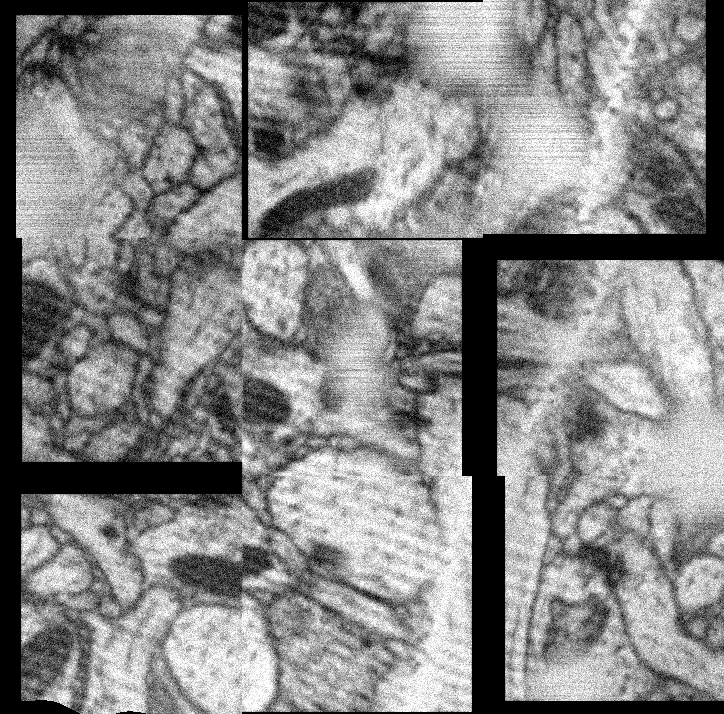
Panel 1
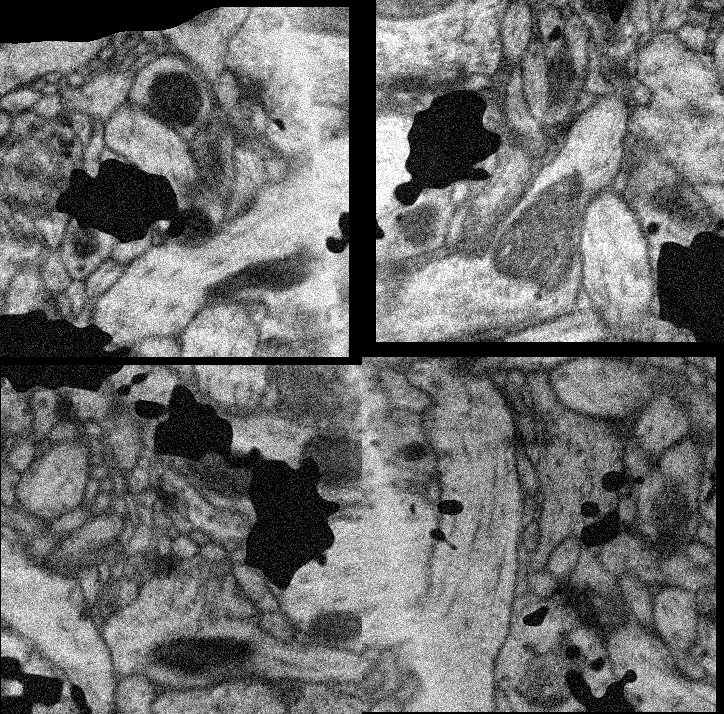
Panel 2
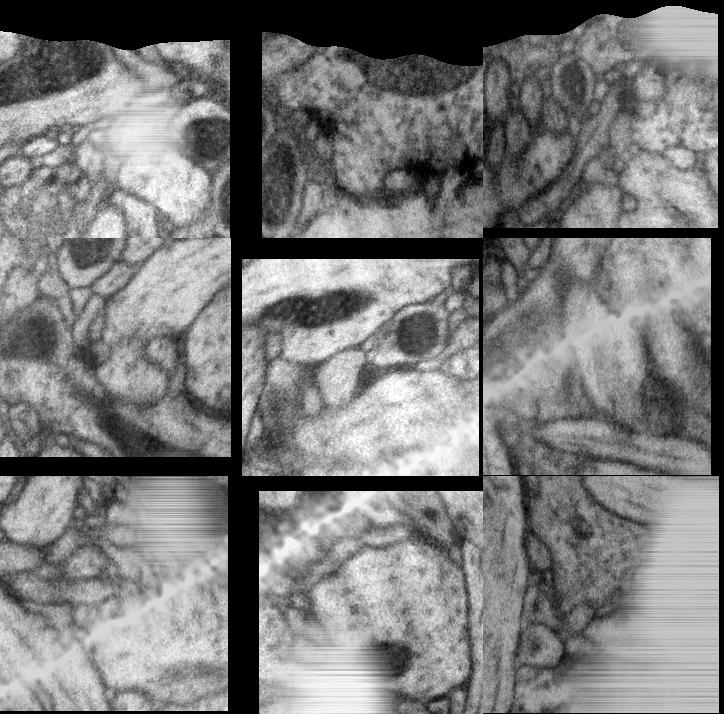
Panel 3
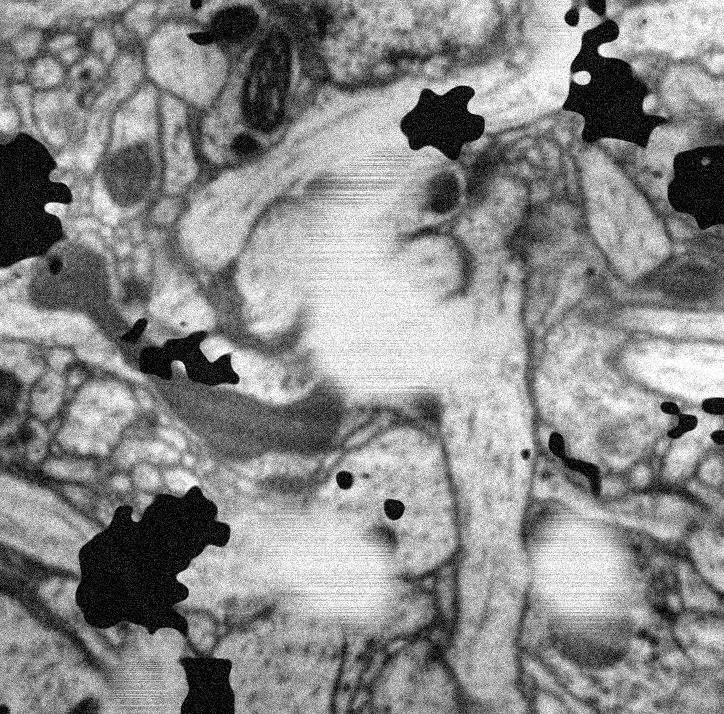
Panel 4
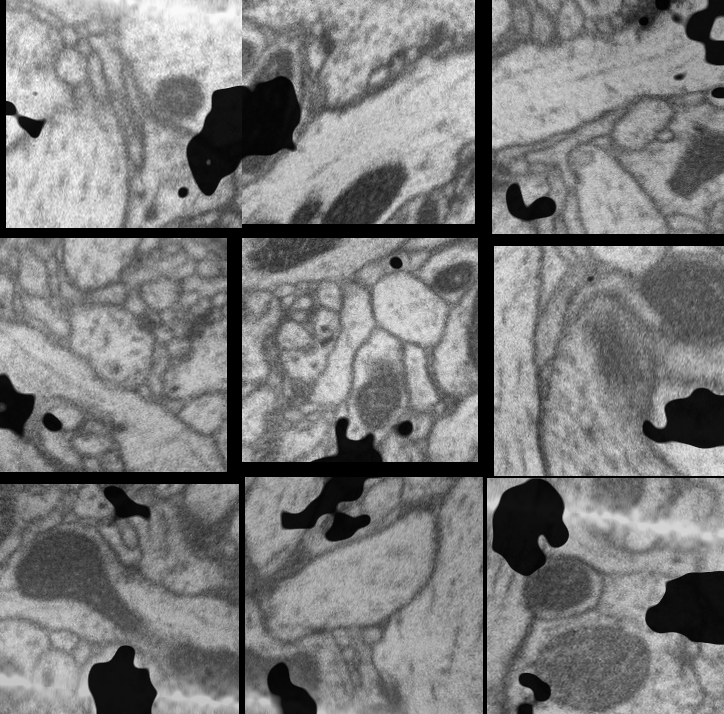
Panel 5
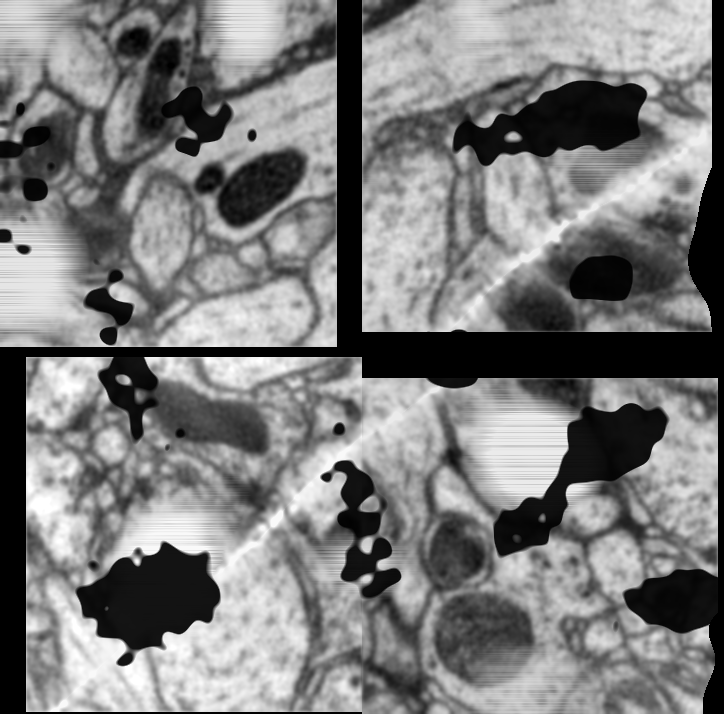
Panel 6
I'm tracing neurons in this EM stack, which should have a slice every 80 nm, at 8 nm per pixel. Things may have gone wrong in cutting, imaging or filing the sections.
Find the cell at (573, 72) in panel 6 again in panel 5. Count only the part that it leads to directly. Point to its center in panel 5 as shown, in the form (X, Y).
(634, 131)

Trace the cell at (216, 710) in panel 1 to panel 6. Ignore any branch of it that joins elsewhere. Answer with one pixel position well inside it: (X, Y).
(231, 669)

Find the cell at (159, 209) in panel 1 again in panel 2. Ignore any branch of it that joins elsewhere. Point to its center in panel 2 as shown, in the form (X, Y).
(110, 272)

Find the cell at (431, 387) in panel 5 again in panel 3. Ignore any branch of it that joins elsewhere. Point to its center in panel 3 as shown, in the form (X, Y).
(147, 238)

